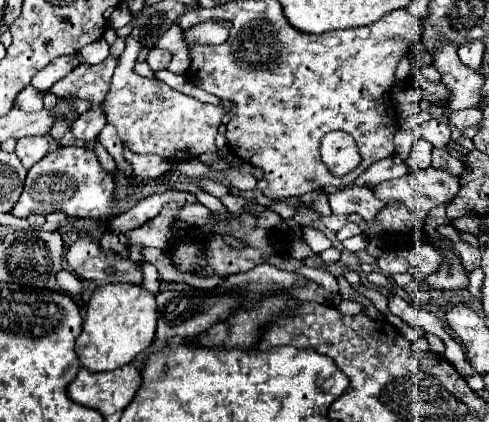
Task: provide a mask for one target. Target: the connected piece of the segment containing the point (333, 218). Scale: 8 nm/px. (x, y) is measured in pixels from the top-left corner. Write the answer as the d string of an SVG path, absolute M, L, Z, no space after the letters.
M318 214L319 219L322 223L330 230L335 232L339 231L342 227L344 227L348 221L349 214L344 215L330 215L330 216L320 216Z

